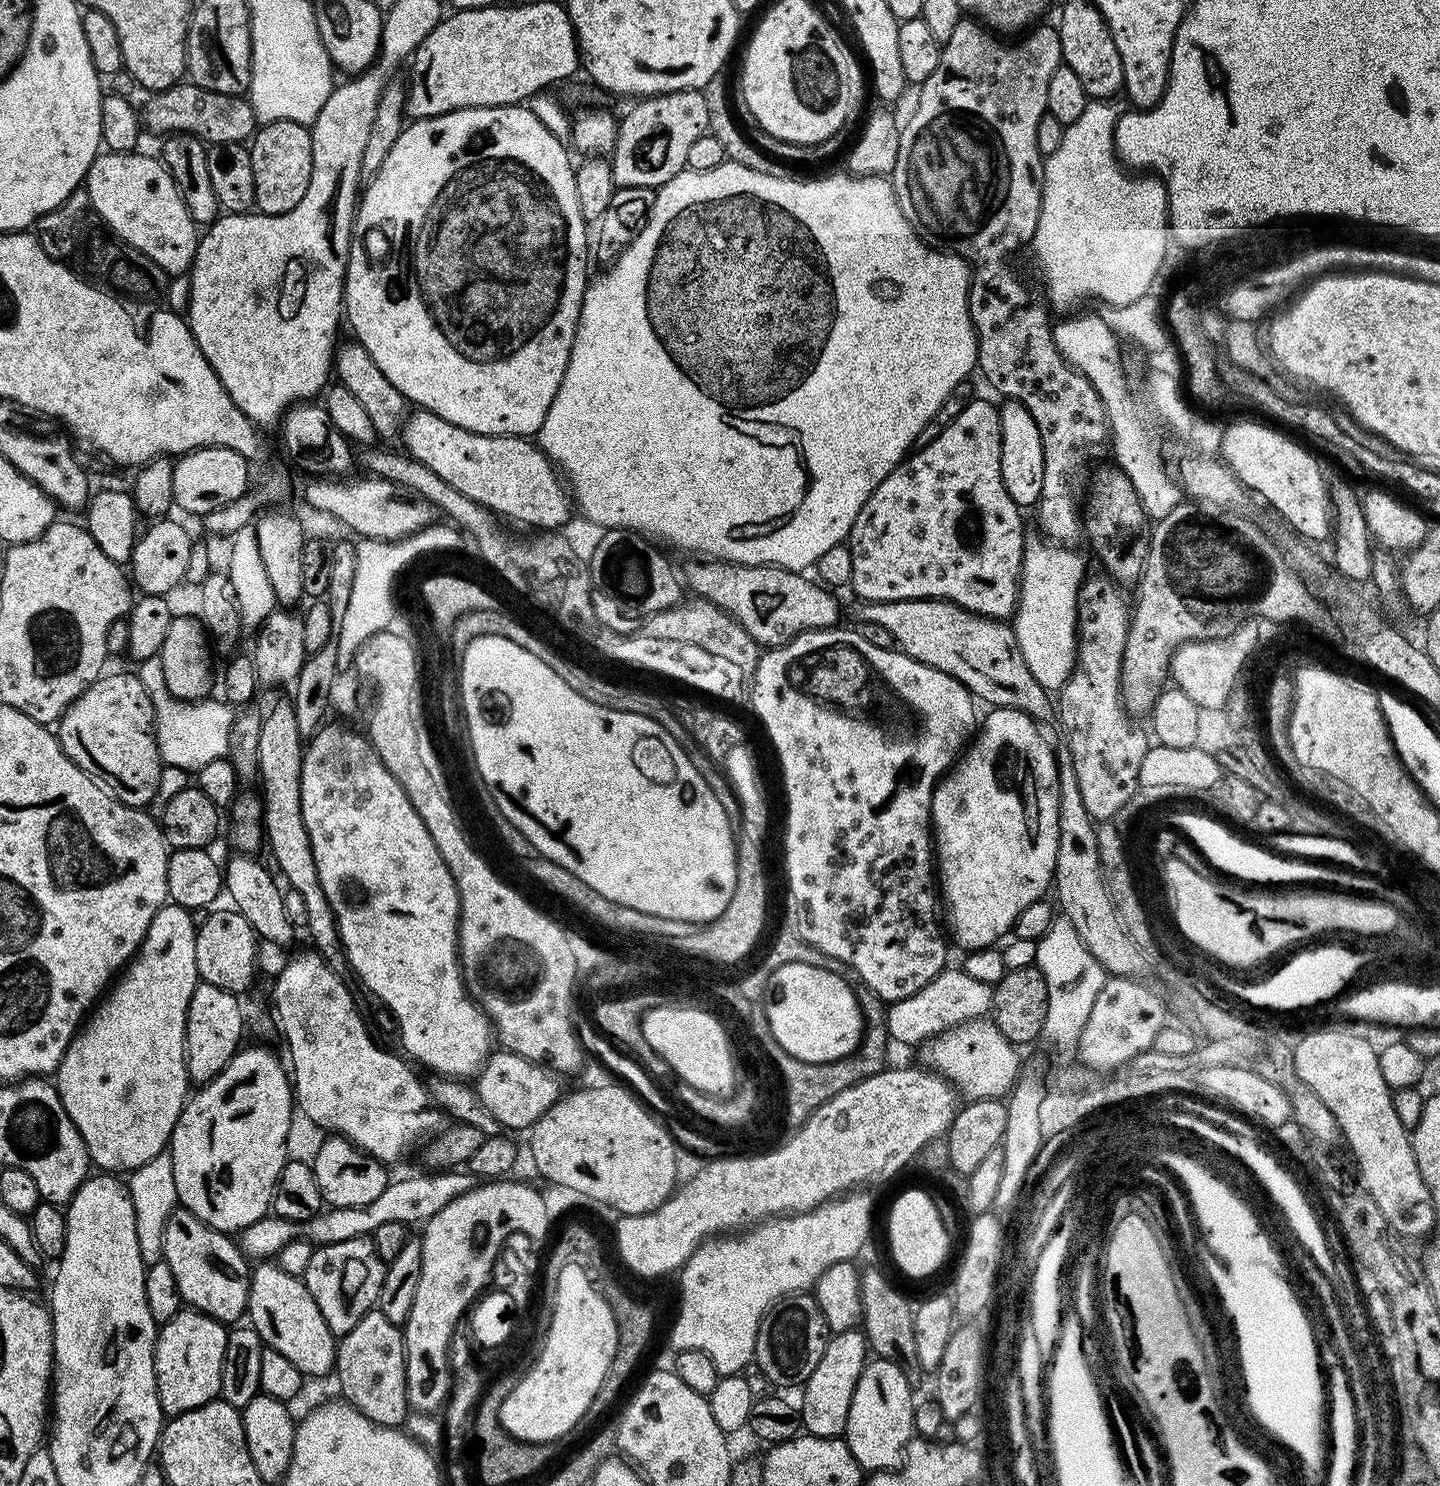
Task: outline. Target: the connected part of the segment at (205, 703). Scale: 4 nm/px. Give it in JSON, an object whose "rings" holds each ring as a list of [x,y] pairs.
{"rings":[[[151,656],[143,661],[139,665],[138,675],[155,710],[156,745],[165,765],[197,772],[209,762],[229,755],[229,739],[236,717],[235,709],[229,703],[213,698],[184,701],[174,697],[167,690],[160,656]]]}

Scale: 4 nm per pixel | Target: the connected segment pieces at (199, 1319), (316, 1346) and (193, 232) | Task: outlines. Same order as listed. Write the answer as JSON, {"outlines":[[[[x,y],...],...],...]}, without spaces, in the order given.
{"outlines":[[[[182,1308],[159,1327],[155,1344],[155,1386],[160,1408],[167,1417],[180,1416],[219,1395],[227,1337],[225,1325],[196,1309]]],[[[260,1262],[251,1269],[246,1316],[252,1319],[249,1320],[250,1327],[260,1335],[265,1345],[290,1358],[305,1377],[324,1376],[327,1372],[329,1375],[333,1371],[337,1337],[332,1335],[330,1326],[326,1326],[326,1318],[322,1318],[318,1302],[310,1298],[310,1290],[306,1290],[303,1279],[286,1274],[279,1263]]],[[[139,151],[109,152],[97,155],[95,162],[90,166],[86,177],[86,191],[88,204],[93,208],[114,231],[123,243],[137,248],[146,258],[150,258],[156,266],[169,277],[180,276],[189,271],[192,259],[196,256],[198,243],[198,225],[192,221],[190,210],[186,202],[182,202],[182,194],[164,169],[163,163],[155,155],[139,156]]]]}

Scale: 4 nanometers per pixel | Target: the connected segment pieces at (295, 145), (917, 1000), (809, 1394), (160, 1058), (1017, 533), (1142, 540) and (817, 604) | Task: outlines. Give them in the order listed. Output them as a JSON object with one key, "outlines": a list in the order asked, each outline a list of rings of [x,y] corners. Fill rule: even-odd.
{"outlines":[[[[270,120],[257,127],[250,140],[250,162],[254,166],[254,208],[265,216],[286,214],[302,202],[312,173],[312,133],[305,125],[289,120]]],[[[947,967],[910,998],[893,1001],[887,1007],[888,1035],[895,1043],[918,1046],[951,1028],[983,1019],[991,1013],[994,986],[972,978],[962,968],[956,968]]],[[[853,1330],[829,1335],[826,1354],[822,1354],[818,1366],[814,1366],[814,1374],[810,1374],[810,1378],[802,1386],[804,1397],[798,1400],[802,1428],[807,1435],[820,1436],[824,1440],[844,1436],[850,1402],[854,1398],[858,1378],[862,1378],[864,1366],[869,1360],[870,1349],[863,1331]]],[[[173,902],[165,904],[158,914],[154,914],[154,922],[150,922],[150,930],[146,930],[146,938],[141,942],[134,959],[111,985],[107,993],[108,1000],[107,996],[101,999],[91,1015],[83,1021],[82,1027],[68,1043],[66,1054],[54,1073],[54,1083],[60,1093],[62,1106],[66,1114],[70,1114],[78,1134],[82,1134],[89,1161],[95,1167],[96,1164],[100,1167],[97,1169],[111,1170],[116,1174],[127,1173],[133,1166],[150,1162],[156,1155],[163,1153],[170,1144],[168,1135],[174,1130],[180,1111],[189,1099],[184,1031],[190,998],[198,983],[194,962],[198,924],[195,919],[192,921],[192,916],[189,909]]],[[[968,400],[954,419],[941,427],[938,438],[929,444],[917,447],[907,458],[901,460],[886,479],[870,494],[870,498],[862,506],[858,518],[854,518],[852,533],[847,538],[847,546],[854,558],[854,574],[850,585],[851,591],[860,595],[861,601],[879,600],[951,600],[966,610],[976,612],[980,616],[990,616],[993,620],[1004,620],[1011,617],[1020,599],[1021,568],[1024,558],[1024,520],[1022,510],[1006,494],[1006,486],[1002,486],[1002,434],[1000,433],[1000,410],[988,400]]],[[[1111,467],[1102,469],[1096,476],[1096,488],[1100,492],[1091,494],[1088,510],[1082,514],[1082,528],[1104,567],[1101,569],[1121,586],[1135,585],[1143,577],[1144,563],[1148,560],[1150,524],[1130,478],[1119,467]]],[[[711,558],[693,560],[696,561],[682,572],[687,587],[692,587],[697,597],[735,616],[746,634],[765,649],[789,644],[803,632],[835,628],[841,623],[840,604],[832,597],[835,595],[815,579],[807,580],[807,575],[767,564],[731,564],[729,560]]]]}

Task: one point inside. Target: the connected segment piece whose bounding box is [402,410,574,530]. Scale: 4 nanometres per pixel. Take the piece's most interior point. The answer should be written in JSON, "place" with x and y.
{"place":[510,475]}

